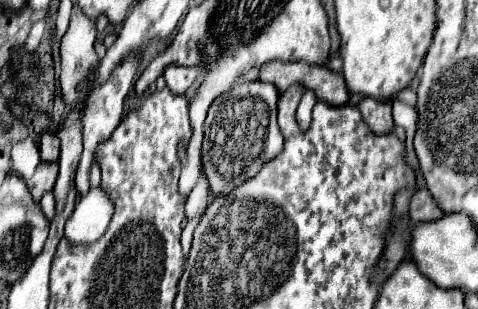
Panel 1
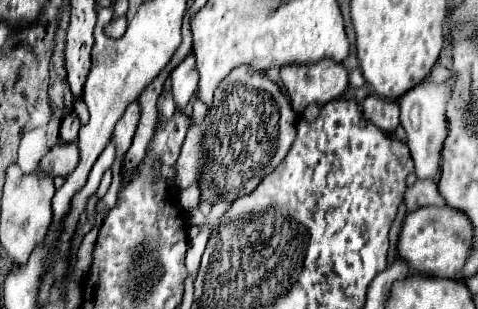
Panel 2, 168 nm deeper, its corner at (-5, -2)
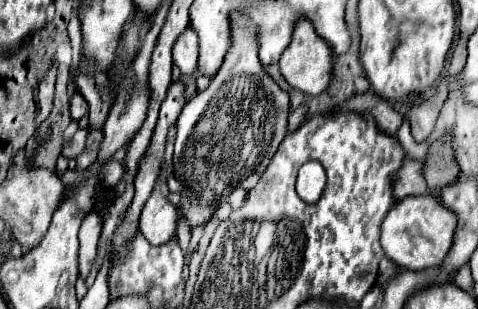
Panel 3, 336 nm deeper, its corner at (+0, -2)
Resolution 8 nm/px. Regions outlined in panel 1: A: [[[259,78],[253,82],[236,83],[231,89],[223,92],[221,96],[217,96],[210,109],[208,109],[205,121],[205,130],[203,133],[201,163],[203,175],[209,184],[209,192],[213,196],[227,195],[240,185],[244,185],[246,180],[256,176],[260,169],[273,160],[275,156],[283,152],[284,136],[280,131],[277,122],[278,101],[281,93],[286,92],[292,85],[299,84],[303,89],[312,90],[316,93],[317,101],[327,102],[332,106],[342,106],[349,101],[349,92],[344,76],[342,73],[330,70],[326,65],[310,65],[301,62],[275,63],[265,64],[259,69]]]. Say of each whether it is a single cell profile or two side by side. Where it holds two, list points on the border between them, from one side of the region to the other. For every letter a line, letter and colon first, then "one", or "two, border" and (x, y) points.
A: two, border (258, 79), (271, 83), (281, 92)

